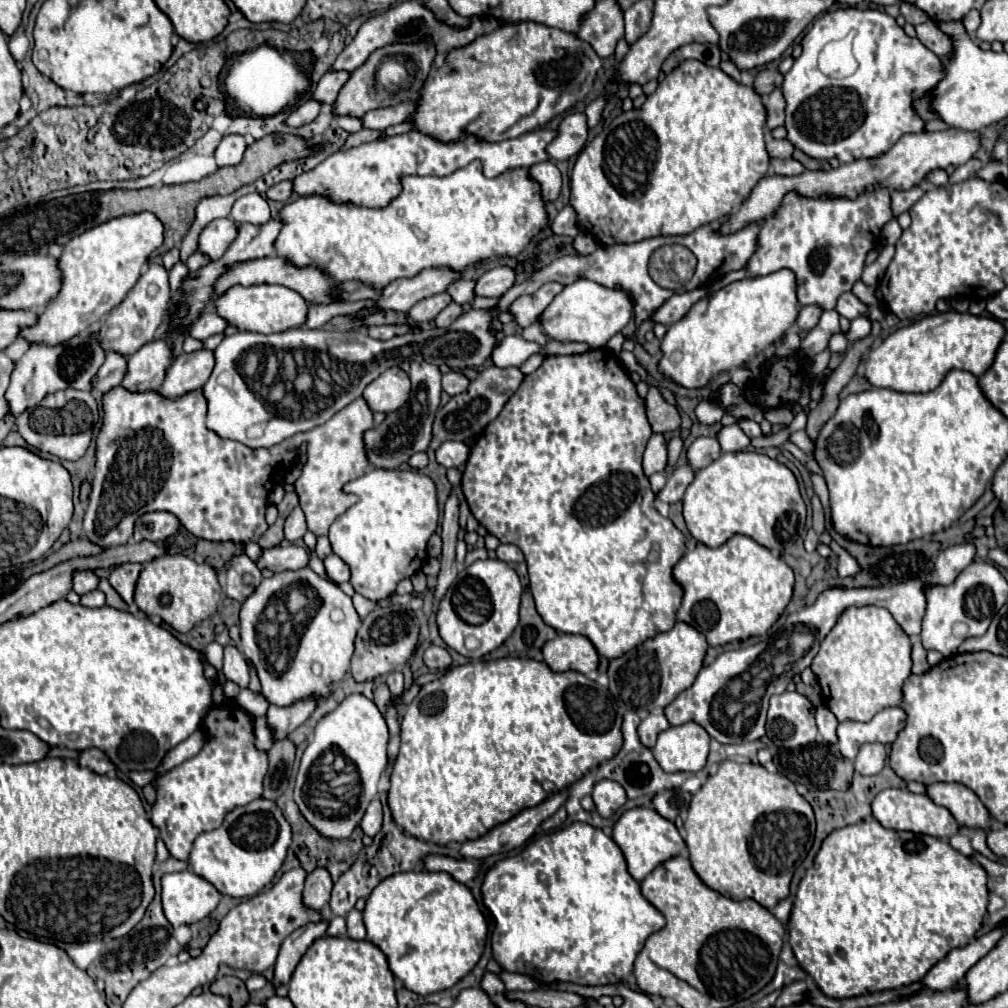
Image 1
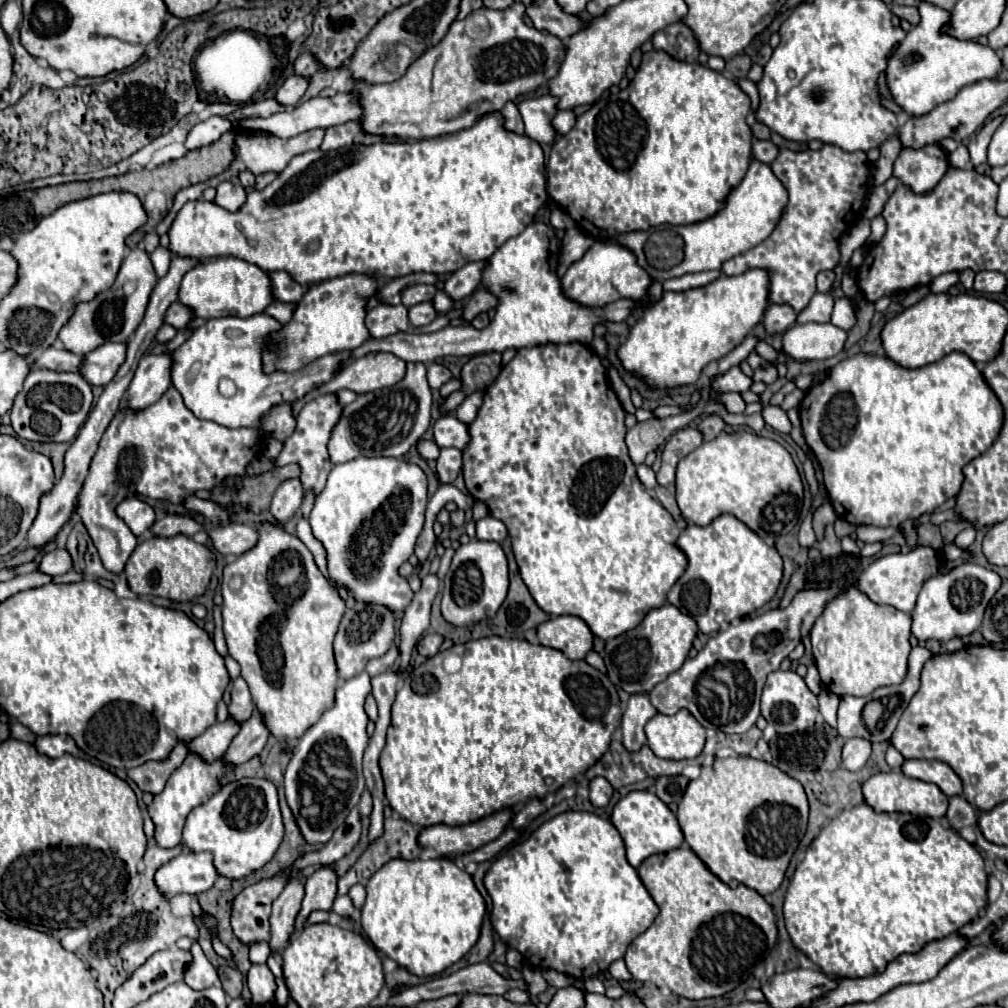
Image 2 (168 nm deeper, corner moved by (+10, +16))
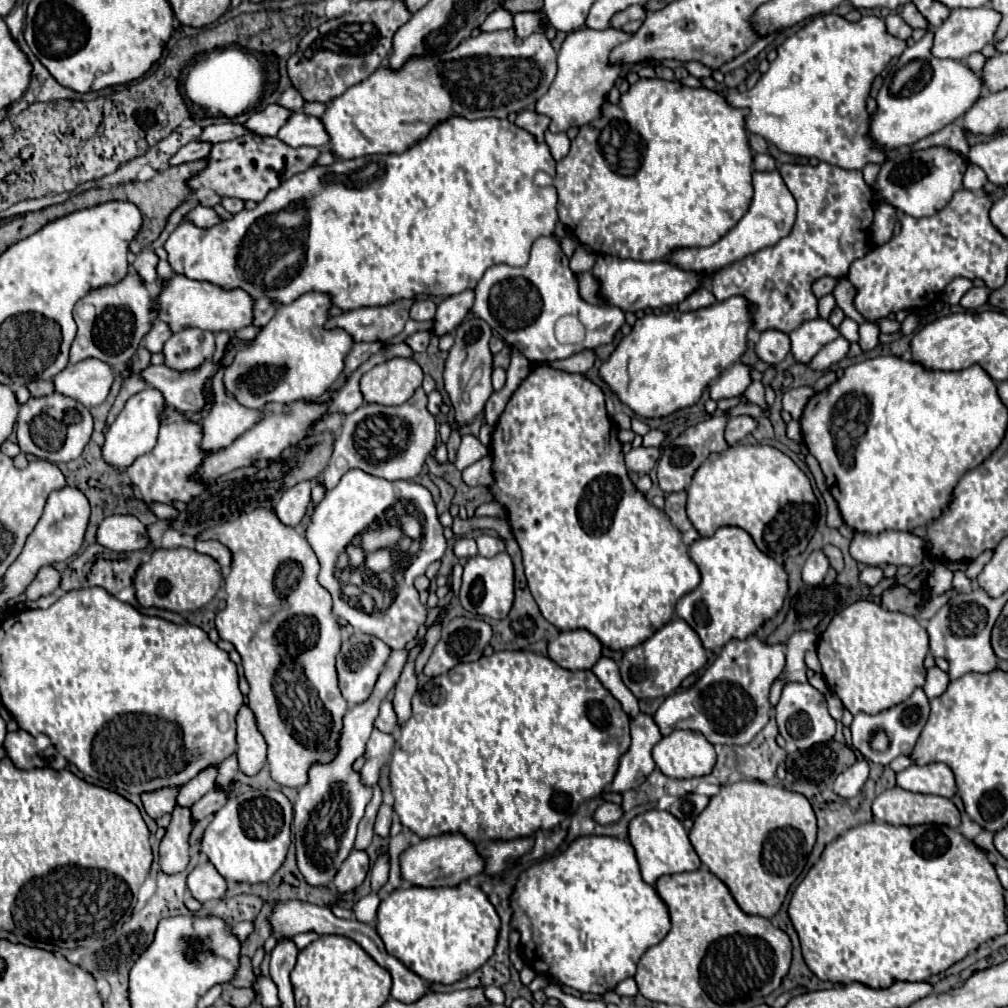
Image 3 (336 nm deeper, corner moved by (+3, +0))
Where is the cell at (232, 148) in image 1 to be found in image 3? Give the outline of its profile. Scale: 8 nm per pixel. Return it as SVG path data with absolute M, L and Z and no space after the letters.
M194 140L186 146L182 146L170 160L172 166L178 166L178 164L186 164L186 162L194 162L194 160L200 160L200 158L206 158L206 152L210 152L212 144L206 144L204 140Z

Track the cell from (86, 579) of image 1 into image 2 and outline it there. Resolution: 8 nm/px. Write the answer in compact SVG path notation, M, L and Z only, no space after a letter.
M53 548L53 550L47 550L43 556L41 556L41 562L39 562L39 572L43 574L49 574L49 576L57 576L57 574L65 574L71 570L71 556L65 548Z

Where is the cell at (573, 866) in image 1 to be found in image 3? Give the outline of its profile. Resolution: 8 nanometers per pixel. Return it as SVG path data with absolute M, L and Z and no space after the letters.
M580 836L562 854L524 870L512 890L510 908L510 928L520 932L526 964L534 972L548 974L560 984L584 994L606 994L624 978L634 976L640 956L670 930L668 908L656 890L642 880L632 844L610 836Z

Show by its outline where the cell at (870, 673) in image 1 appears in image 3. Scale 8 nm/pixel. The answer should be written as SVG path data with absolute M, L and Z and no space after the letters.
M858 600L838 612L822 632L816 652L826 684L852 714L878 714L892 708L926 682L922 664L928 654L926 630L916 618L884 610L870 600Z

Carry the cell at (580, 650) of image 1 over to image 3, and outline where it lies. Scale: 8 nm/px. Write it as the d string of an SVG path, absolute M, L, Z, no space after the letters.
M588 630L560 632L548 642L548 658L566 670L590 670L600 656L602 644Z

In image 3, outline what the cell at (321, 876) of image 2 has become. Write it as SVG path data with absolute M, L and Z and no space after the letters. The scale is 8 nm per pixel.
M352 850L350 856L348 856L348 858L344 860L344 864L340 866L338 874L334 876L332 886L334 886L340 894L346 894L346 892L356 890L358 886L362 886L368 868L370 868L370 864L368 864L366 852Z

